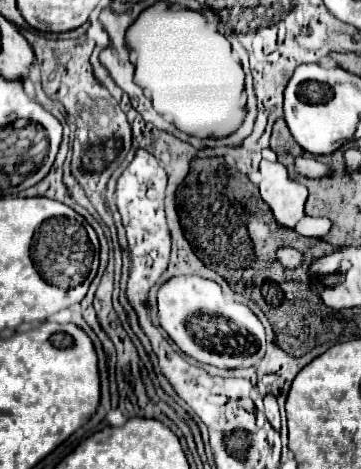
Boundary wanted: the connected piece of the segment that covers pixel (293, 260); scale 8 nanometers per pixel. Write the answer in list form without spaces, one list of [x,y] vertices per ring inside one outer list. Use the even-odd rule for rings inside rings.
[[[289,247],[279,249],[279,251],[277,251],[277,257],[279,257],[281,265],[283,265],[283,267],[289,267],[289,269],[299,267],[301,261],[303,261],[303,255],[301,255],[299,251],[295,251],[295,249],[289,249]]]

